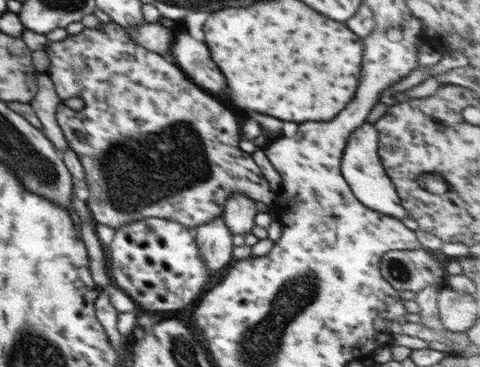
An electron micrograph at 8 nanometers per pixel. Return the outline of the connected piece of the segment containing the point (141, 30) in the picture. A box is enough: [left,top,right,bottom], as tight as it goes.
[126,22,175,62]

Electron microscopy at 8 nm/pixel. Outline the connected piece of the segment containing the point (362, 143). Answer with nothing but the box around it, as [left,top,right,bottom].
[340,121,408,220]

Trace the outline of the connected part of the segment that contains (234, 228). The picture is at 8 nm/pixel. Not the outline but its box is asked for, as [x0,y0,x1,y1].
[222,191,259,234]

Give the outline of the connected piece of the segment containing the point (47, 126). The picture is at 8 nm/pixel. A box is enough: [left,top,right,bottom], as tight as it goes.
[29,74,69,153]

